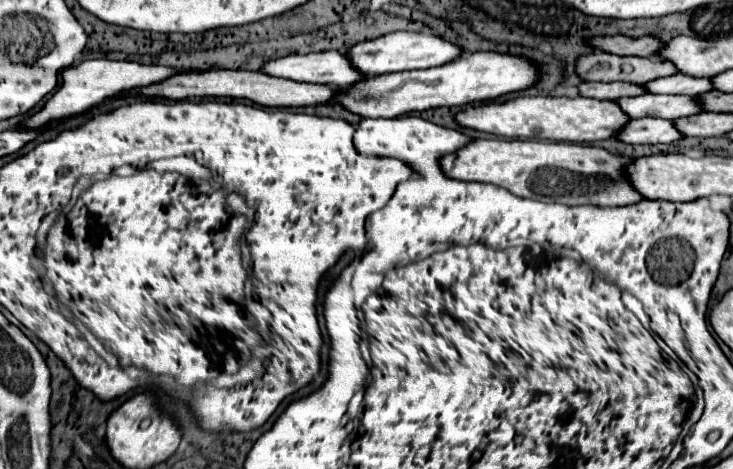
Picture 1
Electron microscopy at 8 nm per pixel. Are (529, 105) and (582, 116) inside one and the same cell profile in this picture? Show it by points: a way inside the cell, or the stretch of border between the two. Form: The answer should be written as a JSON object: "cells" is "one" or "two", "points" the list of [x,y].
{"cells":"one","points":[[557,121]]}

